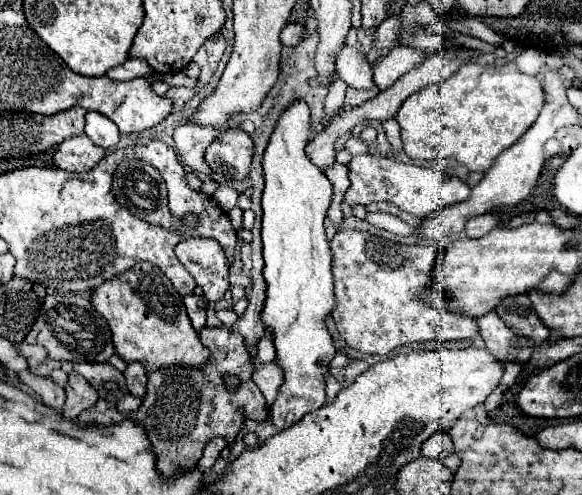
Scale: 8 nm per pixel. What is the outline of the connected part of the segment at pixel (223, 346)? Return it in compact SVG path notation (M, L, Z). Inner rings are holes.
M224 326L220 328L202 328L200 340L210 350L210 360L204 370L192 370L184 366L172 366L148 374L148 392L142 400L142 406L132 414L120 414L114 404L106 408L104 400L98 400L88 412L78 416L84 426L112 426L124 420L134 420L144 426L148 440L152 442L156 454L156 472L162 478L180 476L196 468L206 444L212 438L224 438L228 444L234 444L238 432L244 426L244 418L266 421L270 410L266 408L265 398L258 386L250 380L252 376L252 356L244 346L244 340L238 332L232 332ZM224 374L232 374L240 380L236 390L226 390Z

